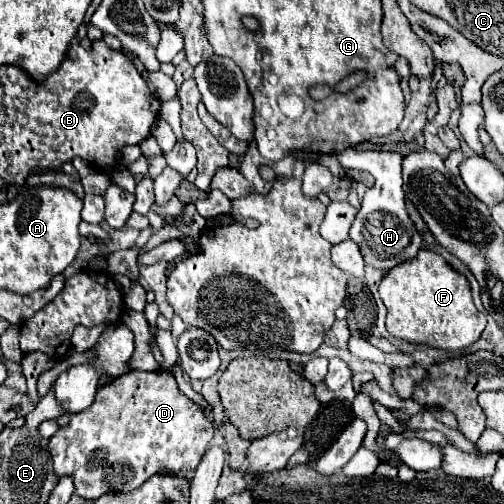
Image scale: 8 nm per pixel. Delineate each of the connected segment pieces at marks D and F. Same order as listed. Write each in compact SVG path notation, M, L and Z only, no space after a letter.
M134 370L102 386L96 394L96 402L88 410L74 414L70 422L50 438L48 452L54 460L56 476L70 476L80 498L96 500L102 494L136 490L156 472L176 474L180 470L194 470L200 464L200 458L206 452L212 434L214 428L206 418L204 410L178 390L178 384L170 372Z
M420 250L416 258L388 270L380 282L380 298L388 308L388 332L412 344L456 352L472 346L486 326L486 316L472 302L468 280L432 250Z

